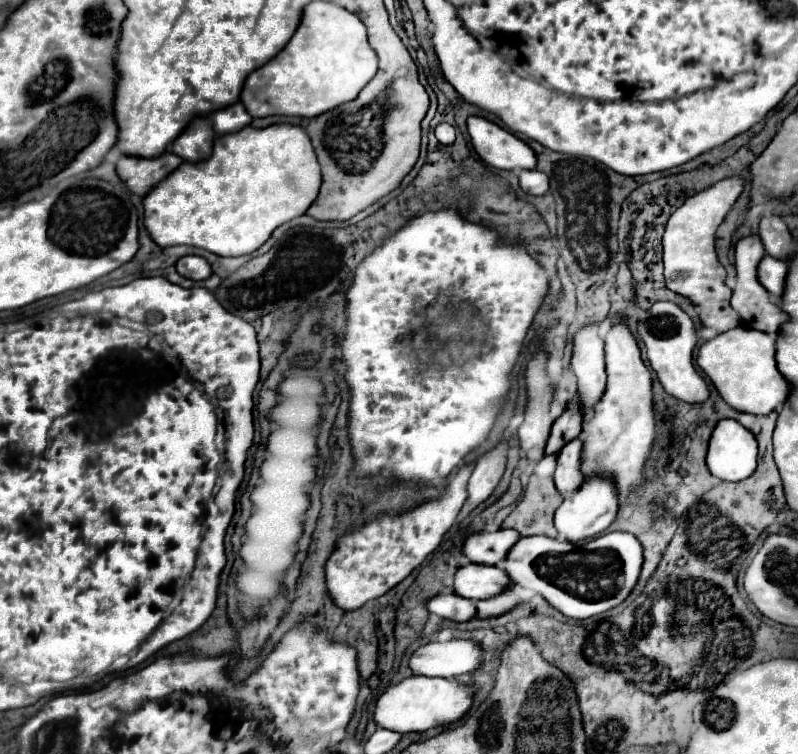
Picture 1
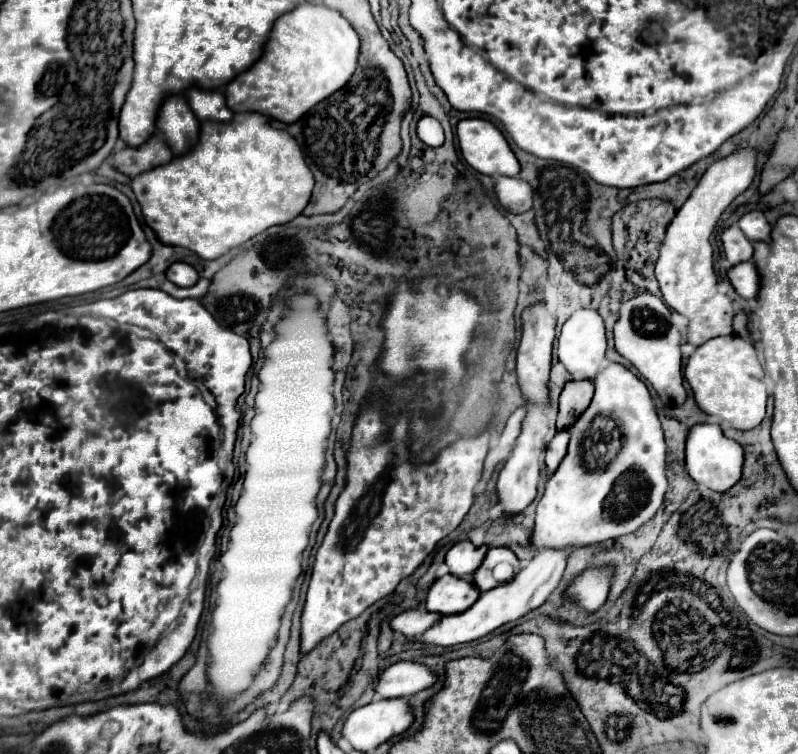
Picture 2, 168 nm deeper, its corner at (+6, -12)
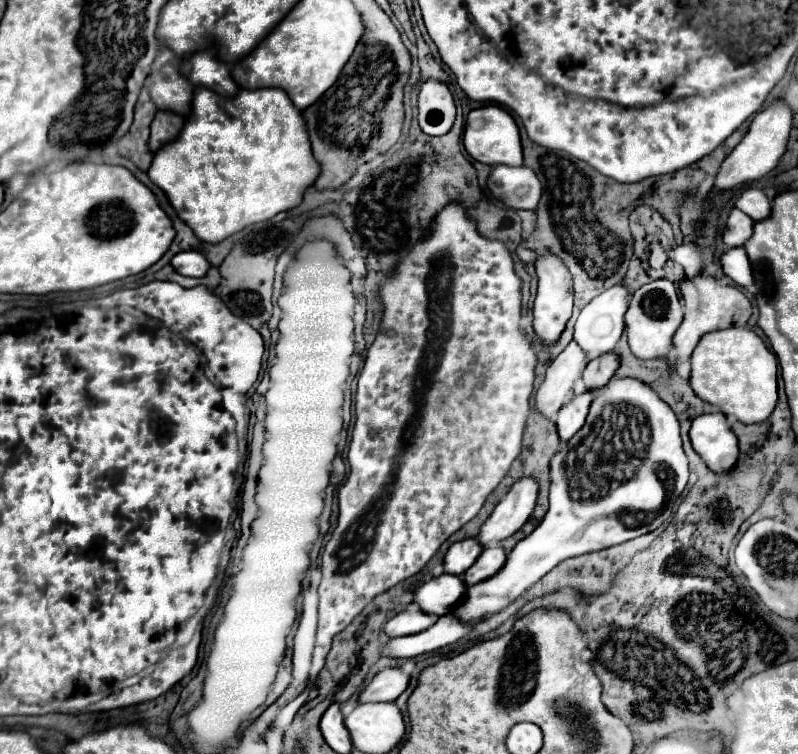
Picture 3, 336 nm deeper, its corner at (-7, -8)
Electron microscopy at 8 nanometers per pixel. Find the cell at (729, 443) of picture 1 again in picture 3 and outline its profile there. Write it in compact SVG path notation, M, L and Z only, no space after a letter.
M703 414L693 420L691 444L711 472L729 472L737 464L739 442L723 414Z

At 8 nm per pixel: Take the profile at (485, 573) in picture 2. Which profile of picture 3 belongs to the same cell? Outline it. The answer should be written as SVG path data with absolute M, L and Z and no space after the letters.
M501 546L485 548L481 558L477 558L477 562L465 572L465 578L463 578L465 584L473 586L479 580L487 580L489 576L495 576L503 568L505 558L507 558L507 552Z

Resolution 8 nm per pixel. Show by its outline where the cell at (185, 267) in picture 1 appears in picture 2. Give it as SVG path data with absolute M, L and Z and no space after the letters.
M174 262L166 270L166 278L176 286L192 286L198 282L198 272L186 262Z

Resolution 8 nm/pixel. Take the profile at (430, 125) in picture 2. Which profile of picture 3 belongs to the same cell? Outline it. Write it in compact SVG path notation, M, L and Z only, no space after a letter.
M429 80L419 90L419 120L421 130L429 136L443 136L455 120L453 96L445 84Z

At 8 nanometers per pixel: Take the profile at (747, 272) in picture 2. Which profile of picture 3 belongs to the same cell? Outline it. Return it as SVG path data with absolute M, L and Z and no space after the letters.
M733 248L721 256L721 264L725 274L735 280L739 286L753 284L753 270L749 264L749 256L745 256L743 248Z

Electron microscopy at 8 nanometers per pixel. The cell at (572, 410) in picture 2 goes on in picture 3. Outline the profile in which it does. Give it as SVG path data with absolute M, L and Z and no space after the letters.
M603 354L595 360L591 360L587 364L587 368L583 370L583 384L585 384L585 390L599 390L603 388L611 376L615 374L617 370L617 356L613 354Z

